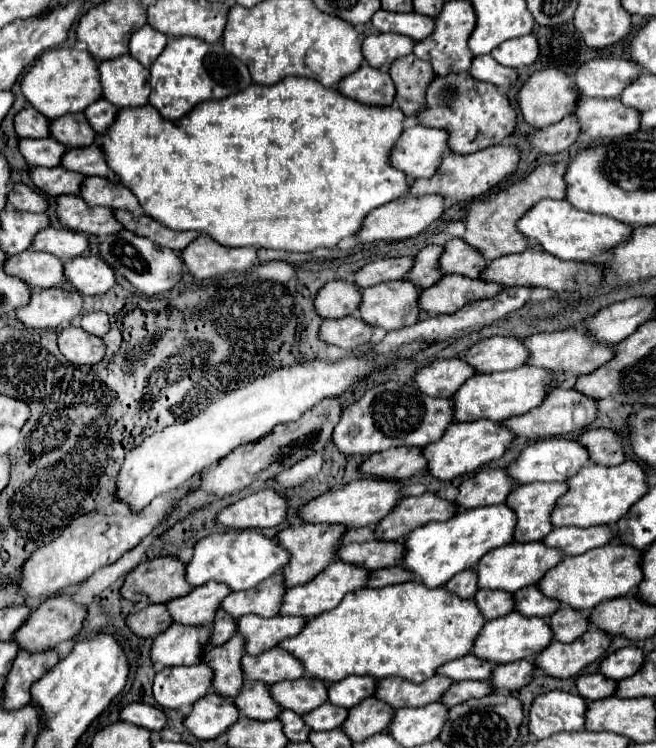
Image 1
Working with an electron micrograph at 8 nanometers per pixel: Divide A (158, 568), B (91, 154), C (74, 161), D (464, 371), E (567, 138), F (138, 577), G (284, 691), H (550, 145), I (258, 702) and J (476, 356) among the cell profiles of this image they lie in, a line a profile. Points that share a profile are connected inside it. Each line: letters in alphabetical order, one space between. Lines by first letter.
A F
B C
D
E H
G
I
J

